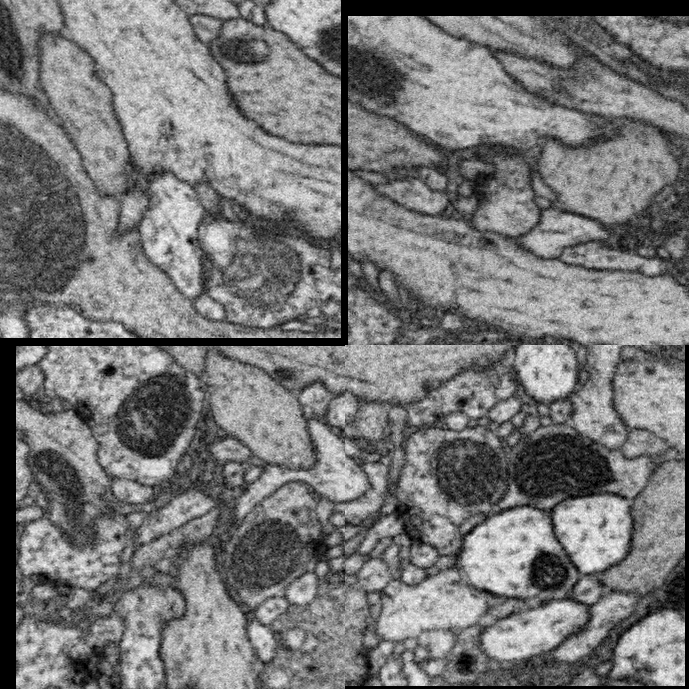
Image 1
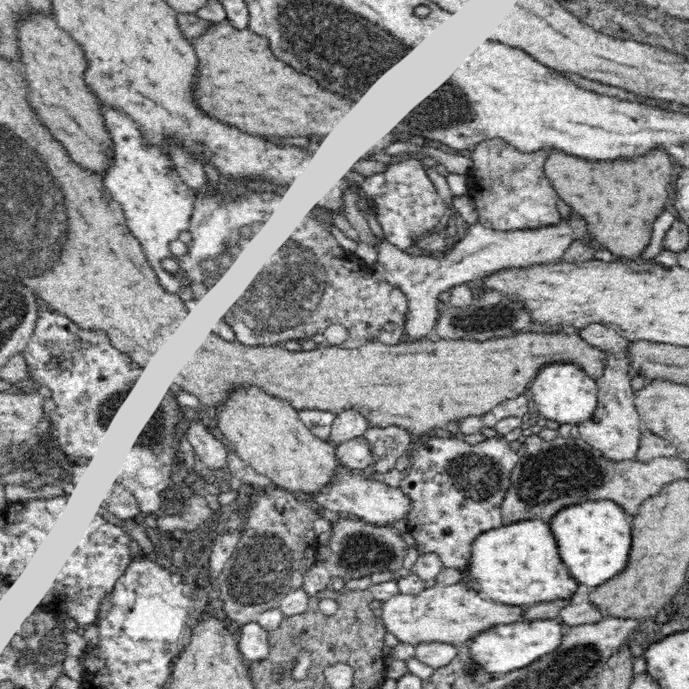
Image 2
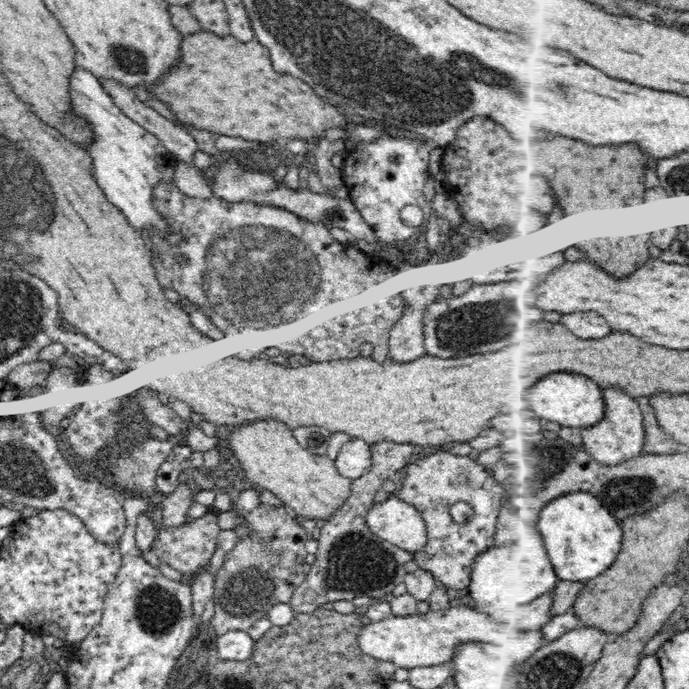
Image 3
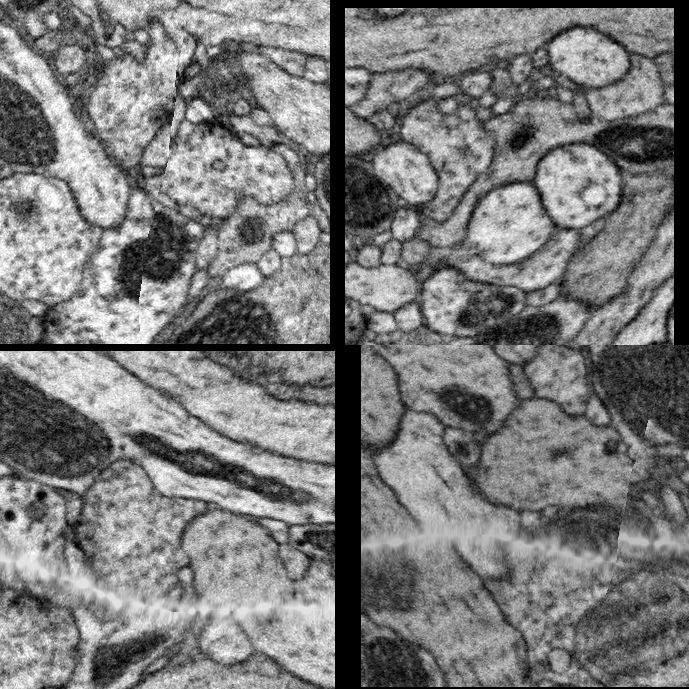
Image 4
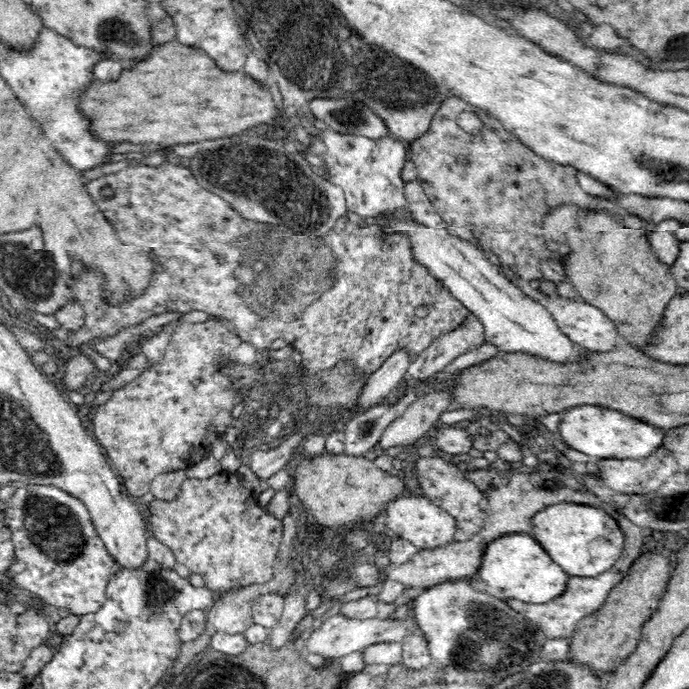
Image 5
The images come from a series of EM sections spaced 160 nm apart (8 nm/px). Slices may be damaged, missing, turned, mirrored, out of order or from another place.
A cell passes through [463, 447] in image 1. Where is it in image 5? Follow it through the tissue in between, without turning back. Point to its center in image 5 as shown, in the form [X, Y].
[446, 484]

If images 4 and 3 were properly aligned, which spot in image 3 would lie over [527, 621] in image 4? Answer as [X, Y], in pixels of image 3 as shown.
[149, 239]

